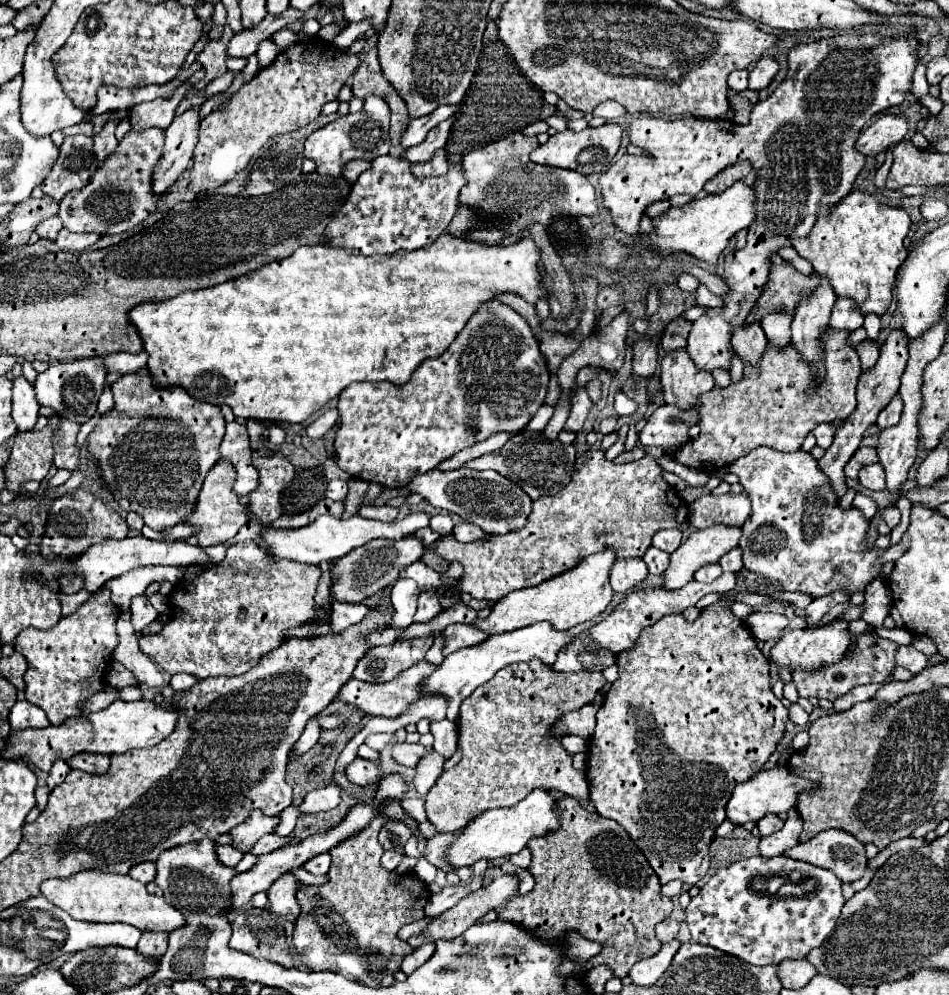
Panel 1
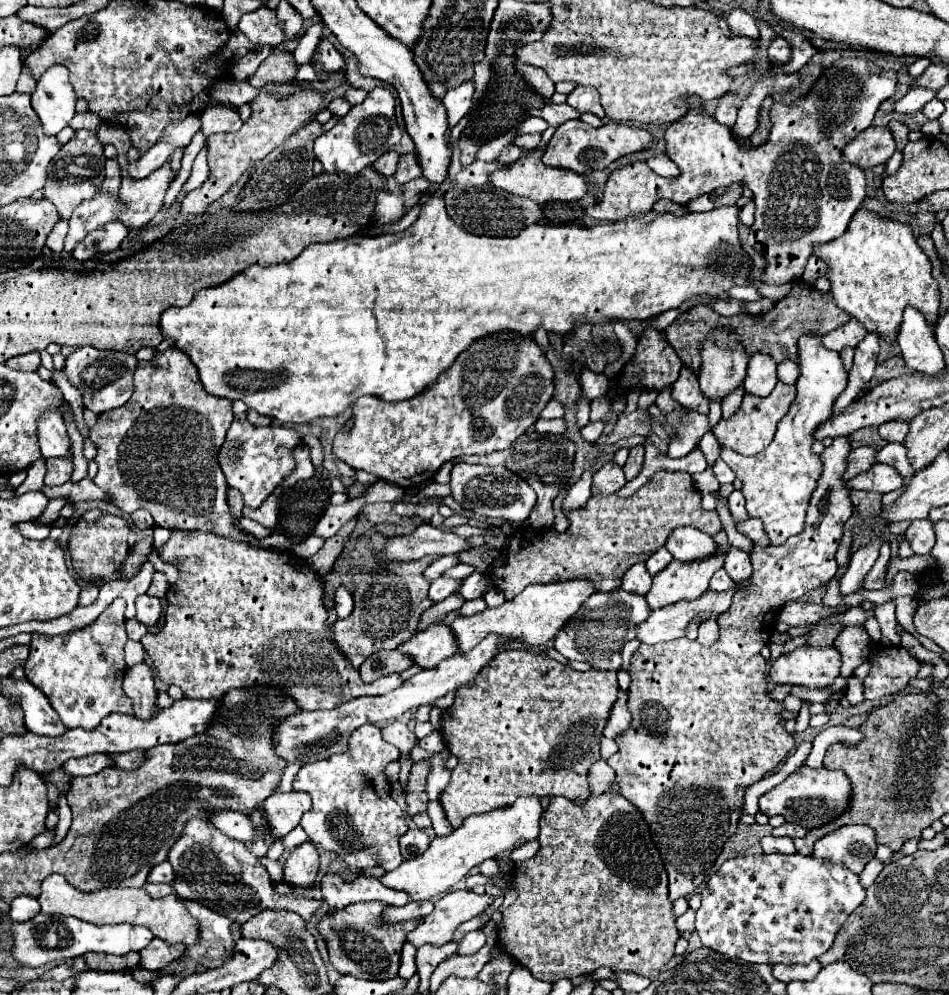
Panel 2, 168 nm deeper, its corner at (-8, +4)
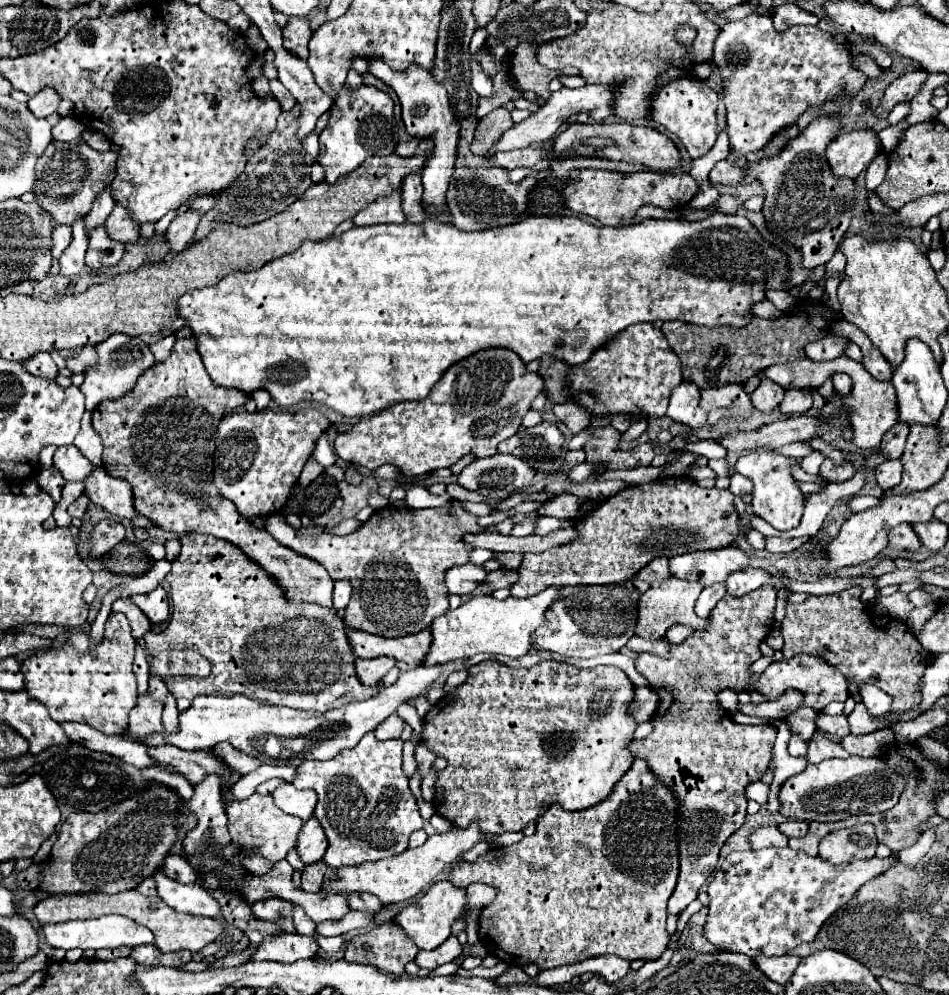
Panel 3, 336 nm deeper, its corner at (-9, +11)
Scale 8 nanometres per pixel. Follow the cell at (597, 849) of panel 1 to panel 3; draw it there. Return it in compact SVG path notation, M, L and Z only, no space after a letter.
M634 760L630 770L616 782L604 802L586 810L568 812L552 804L536 824L536 832L504 850L488 850L476 862L460 862L448 880L466 888L472 882L486 882L498 888L492 904L480 912L480 942L488 954L510 966L536 964L540 970L578 964L592 956L616 954L624 960L658 960L670 934L666 930L666 902L678 878L676 846L676 800L648 774L644 760Z

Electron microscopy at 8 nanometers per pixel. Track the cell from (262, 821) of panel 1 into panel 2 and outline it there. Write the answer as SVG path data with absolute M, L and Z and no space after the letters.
M273 793L263 803L271 833L277 837L285 837L299 825L303 813L311 809L311 797L307 793Z

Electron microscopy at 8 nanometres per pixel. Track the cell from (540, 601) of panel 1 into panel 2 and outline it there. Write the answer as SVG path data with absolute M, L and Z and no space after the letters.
M571 579L571 581L561 581L561 583L547 583L547 585L529 585L525 587L515 599L505 601L501 607L487 607L481 613L475 613L471 617L459 615L449 629L455 631L455 641L459 645L459 653L465 653L479 645L487 635L499 635L503 639L515 641L517 649L531 649L545 645L555 637L557 631L563 629L565 621L579 611L583 601L595 593L595 587L591 581L583 579Z

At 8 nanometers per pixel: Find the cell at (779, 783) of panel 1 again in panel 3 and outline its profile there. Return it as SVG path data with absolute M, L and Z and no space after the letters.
M850 756L848 760L832 758L820 764L808 764L806 770L790 776L780 792L780 814L796 820L818 820L836 822L846 820L854 814L886 812L896 806L900 792L904 790L904 778L900 778L892 768L884 766L880 758Z

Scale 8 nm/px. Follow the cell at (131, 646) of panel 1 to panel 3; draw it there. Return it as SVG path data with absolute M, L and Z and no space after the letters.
M150 692L140 694L136 706L130 712L130 720L128 720L128 730L132 736L144 738L148 734L160 732L162 730L162 702L154 700L150 696Z

